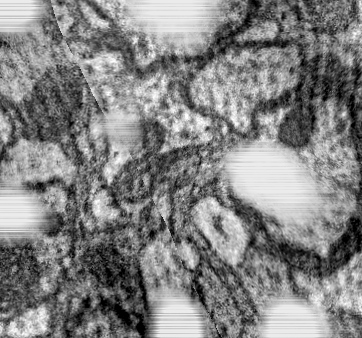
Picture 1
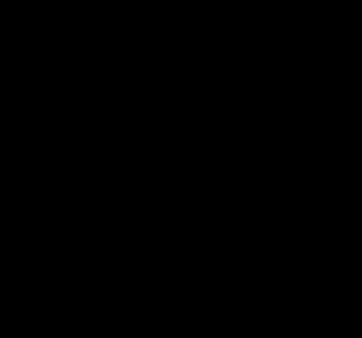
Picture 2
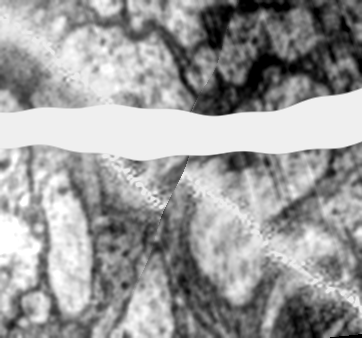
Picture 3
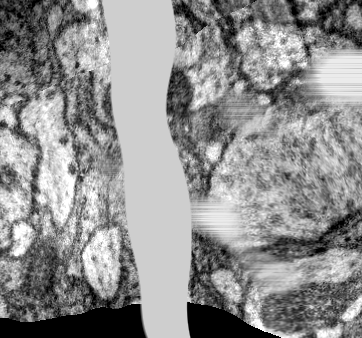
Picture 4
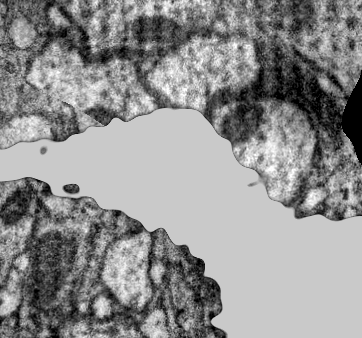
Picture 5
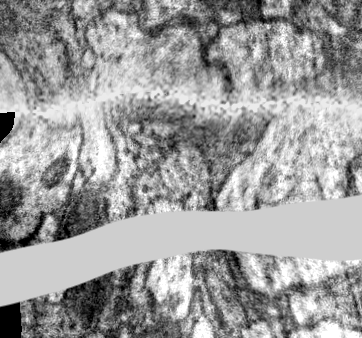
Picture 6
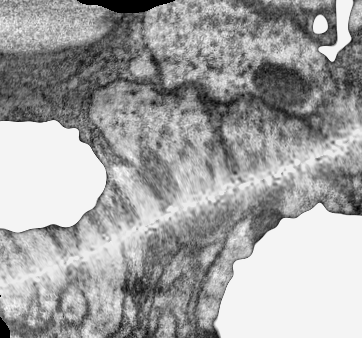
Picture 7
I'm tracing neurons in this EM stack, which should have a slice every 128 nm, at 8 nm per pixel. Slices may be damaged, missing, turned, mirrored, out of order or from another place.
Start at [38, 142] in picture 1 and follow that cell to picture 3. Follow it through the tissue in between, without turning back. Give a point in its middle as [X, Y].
[69, 262]

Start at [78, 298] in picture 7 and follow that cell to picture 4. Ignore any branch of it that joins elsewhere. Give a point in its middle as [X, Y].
[24, 235]

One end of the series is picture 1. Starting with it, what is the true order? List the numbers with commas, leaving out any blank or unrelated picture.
1, 5, 6, 4, 3, 7

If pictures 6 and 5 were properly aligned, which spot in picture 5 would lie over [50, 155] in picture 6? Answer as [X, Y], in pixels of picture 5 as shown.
[0, 203]

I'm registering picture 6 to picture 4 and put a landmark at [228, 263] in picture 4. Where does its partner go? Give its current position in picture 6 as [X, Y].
[258, 320]

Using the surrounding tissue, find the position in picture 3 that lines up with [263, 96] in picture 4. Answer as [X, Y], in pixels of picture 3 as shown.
[236, 89]

